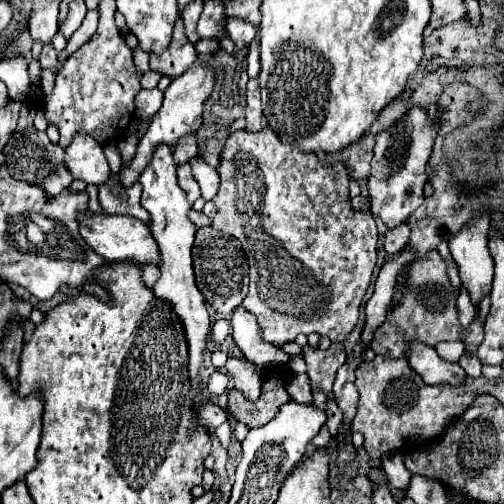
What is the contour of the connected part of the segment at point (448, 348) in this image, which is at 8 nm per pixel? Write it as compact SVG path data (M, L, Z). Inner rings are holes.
M457 340L457 342L439 342L435 346L437 354L447 360L447 362L459 362L461 354L465 352L465 342L463 340Z

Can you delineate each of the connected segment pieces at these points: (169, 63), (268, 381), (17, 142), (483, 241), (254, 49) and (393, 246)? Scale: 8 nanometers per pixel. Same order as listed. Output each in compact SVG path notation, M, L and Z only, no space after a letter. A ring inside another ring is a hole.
M178 18L175 22L173 40L171 40L169 48L161 56L153 54L149 58L151 70L174 79L186 72L194 61L195 48L193 48L193 44L189 44L189 40L186 38L183 20Z
M269 368L263 372L261 382L261 396L259 400L251 402L241 390L229 388L227 392L227 406L229 410L245 422L249 428L259 428L277 416L281 404L293 400L285 390L285 378L279 374L277 368Z
M29 126L23 132L19 130L13 132L3 148L3 154L5 154L5 166L9 168L9 174L13 178L25 180L29 184L41 184L41 188L49 196L61 194L73 182L73 176L65 168L65 160L63 160L65 148L61 148L59 144L53 144L49 136L45 132L39 132L35 126Z
M475 216L451 242L453 260L459 266L459 276L471 302L479 306L489 296L493 280L493 258L487 248L489 242L489 218Z
M256 36L249 46L247 54L247 74L249 78L255 78L258 76L261 69L259 58L259 38Z
M399 224L391 230L387 230L385 234L385 240L383 240L383 246L385 246L385 252L389 256L393 256L395 252L401 252L401 248L405 248L409 240L409 228L405 228L405 224Z

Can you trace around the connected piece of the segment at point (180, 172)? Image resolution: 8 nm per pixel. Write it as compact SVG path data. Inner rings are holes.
M189 164L179 166L179 168L177 168L177 178L179 178L179 186L181 186L181 188L183 188L183 192L187 194L187 200L193 204L193 202L201 196L201 190L199 190L197 180L193 178L191 166L189 166Z

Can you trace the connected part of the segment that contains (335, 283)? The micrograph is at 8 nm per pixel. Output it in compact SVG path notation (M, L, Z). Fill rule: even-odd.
M263 128L261 132L247 132L247 130L239 130L227 136L225 146L223 146L223 154L221 154L221 164L219 164L219 176L221 176L221 188L217 192L217 196L213 198L213 204L217 208L217 214L213 216L213 228L227 232L231 236L235 236L241 246L243 252L247 254L249 260L249 294L243 300L243 308L251 314L257 316L257 322L263 330L263 338L275 346L281 346L283 342L293 342L297 340L299 334L311 334L311 332L319 332L325 334L327 338L331 338L331 342L343 342L347 338L347 334L355 328L357 324L357 316L359 316L359 304L369 288L371 282L371 274L375 268L375 260L377 260L377 228L375 228L375 220L371 214L363 214L351 208L349 200L349 176L347 170L343 168L343 164L335 164L329 166L325 162L319 160L317 154L307 154L301 152L299 148L287 146L283 144L275 132L271 128Z

